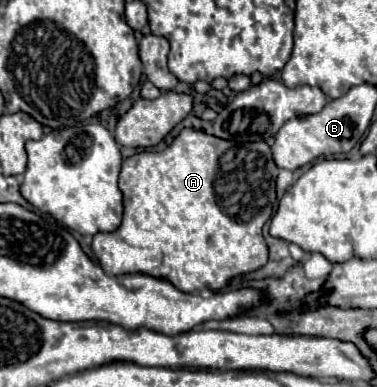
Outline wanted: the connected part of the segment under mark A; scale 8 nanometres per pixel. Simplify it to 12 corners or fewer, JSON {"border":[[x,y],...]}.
{"border":[[263,140],[123,160],[99,266],[217,292],[267,262]]}

